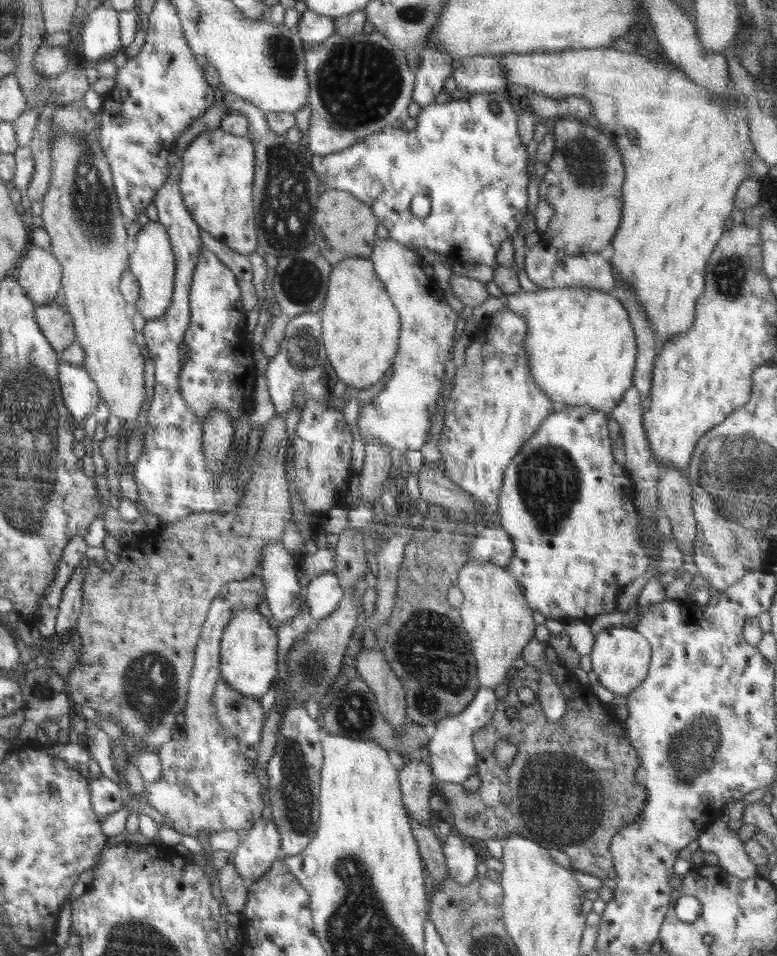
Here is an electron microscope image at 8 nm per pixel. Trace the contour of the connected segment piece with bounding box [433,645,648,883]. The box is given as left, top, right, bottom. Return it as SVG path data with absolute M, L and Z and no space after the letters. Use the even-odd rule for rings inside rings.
M549 645L545 647L544 658L565 696L566 714L558 720L548 720L536 699L530 706L519 706L519 718L511 719L504 710L505 699L498 700L491 722L477 730L472 737L478 756L476 773L481 778L481 785L470 792L465 791L461 783L447 783L434 778L433 789L448 803L446 810L453 814L450 820L455 831L472 841L480 840L482 843L489 838L502 841L507 835L521 834L546 849L555 848L566 852L570 858L570 868L611 883L615 877L613 858L609 851L612 837L640 814L648 800L647 790L635 780L635 772L640 766L639 754L630 746L623 722L616 716L610 718L608 708L602 702L590 704L596 702L592 700L596 696L590 686L583 687L573 671L561 666L554 649ZM498 740L507 740L519 750L513 763L504 768L496 764L493 756Z

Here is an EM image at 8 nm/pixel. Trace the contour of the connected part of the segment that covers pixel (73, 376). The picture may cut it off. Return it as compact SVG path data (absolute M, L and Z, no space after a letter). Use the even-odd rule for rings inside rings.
M65 360L59 361L59 381L63 385L63 402L67 409L75 415L77 421L92 414L98 406L96 382L83 365L74 365Z

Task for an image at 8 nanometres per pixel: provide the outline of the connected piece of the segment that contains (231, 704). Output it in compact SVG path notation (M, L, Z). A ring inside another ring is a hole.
M222 674L215 686L216 716L220 724L239 739L244 749L260 740L262 722L265 721L260 699L244 696L230 683L223 680Z

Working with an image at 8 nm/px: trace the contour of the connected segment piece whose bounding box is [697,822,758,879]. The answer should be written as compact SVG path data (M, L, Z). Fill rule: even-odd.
M714 822L709 833L699 836L698 844L702 844L704 851L716 854L718 865L730 874L745 879L757 874L757 866L750 860L745 851L745 843L738 832L726 828L722 822Z

